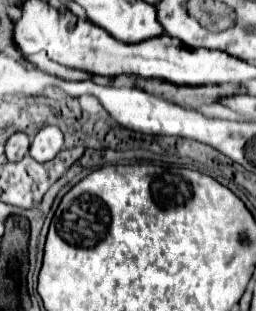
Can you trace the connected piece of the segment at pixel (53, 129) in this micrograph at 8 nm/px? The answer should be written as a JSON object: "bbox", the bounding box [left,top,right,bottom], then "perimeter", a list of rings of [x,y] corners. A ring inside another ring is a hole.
{"bbox":[30,126,64,162],"perimeter":[[[44,126],[36,138],[30,144],[30,156],[38,162],[48,162],[56,158],[56,154],[62,150],[64,136],[58,126]]]}

